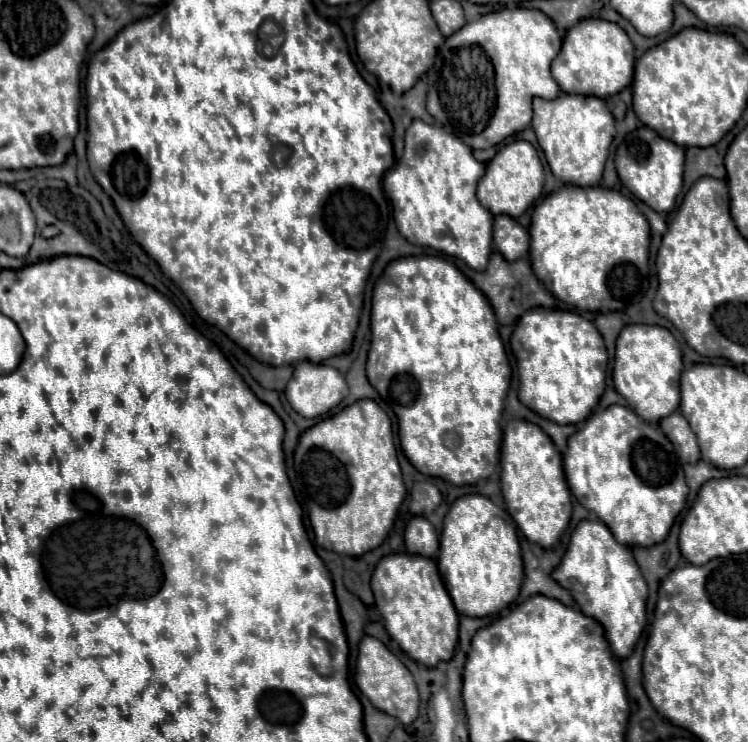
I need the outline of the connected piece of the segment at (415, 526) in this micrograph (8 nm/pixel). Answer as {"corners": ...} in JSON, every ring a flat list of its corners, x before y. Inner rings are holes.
{"corners":[[413,517,405,527,405,547,411,555,423,557,437,557,439,551,439,537,433,525,425,517]]}

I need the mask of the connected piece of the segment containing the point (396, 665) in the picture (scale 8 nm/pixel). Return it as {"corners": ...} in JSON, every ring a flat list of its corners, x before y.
{"corners":[[365,635,359,643,359,657,357,657,357,675,355,683,363,695,383,713,399,719,403,725,411,725,419,713,419,693,413,675,409,669,375,637]]}

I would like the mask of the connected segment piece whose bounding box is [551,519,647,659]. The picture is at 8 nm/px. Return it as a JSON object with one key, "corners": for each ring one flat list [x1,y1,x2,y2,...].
{"corners":[[583,519,575,527,567,551,561,563,551,571,551,577,573,595,575,603,587,617,601,623,611,653,617,659,629,657,647,621,647,583,631,549,619,545,603,521]]}

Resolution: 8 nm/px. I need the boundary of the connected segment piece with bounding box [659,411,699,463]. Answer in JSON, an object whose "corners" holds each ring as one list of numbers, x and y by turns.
{"corners":[[679,411,671,413,669,417,661,419,661,431,667,435,667,439,671,439,677,455,687,461,687,463,695,463,699,461,699,445,697,445,697,437,691,431,687,419,683,419,683,415]]}

